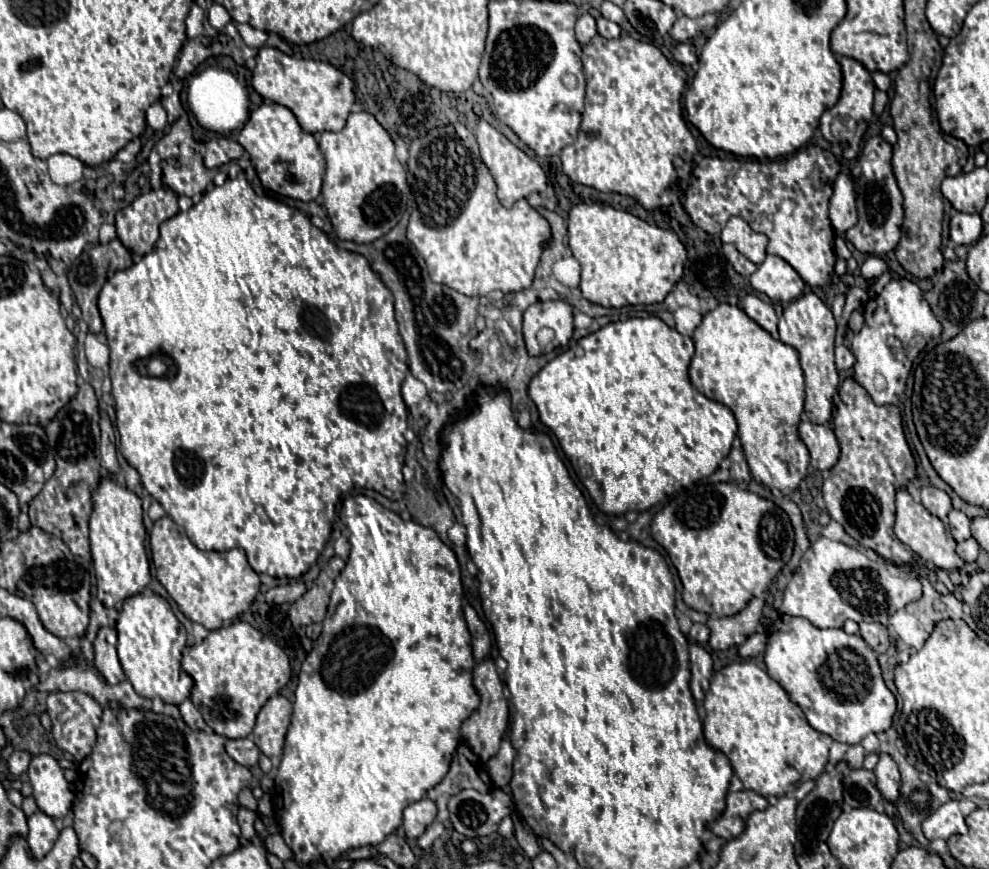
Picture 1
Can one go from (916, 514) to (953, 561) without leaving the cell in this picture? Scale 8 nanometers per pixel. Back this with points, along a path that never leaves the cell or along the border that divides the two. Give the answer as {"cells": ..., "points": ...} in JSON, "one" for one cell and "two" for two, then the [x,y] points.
{"cells":"one","points":[[943,544]]}

